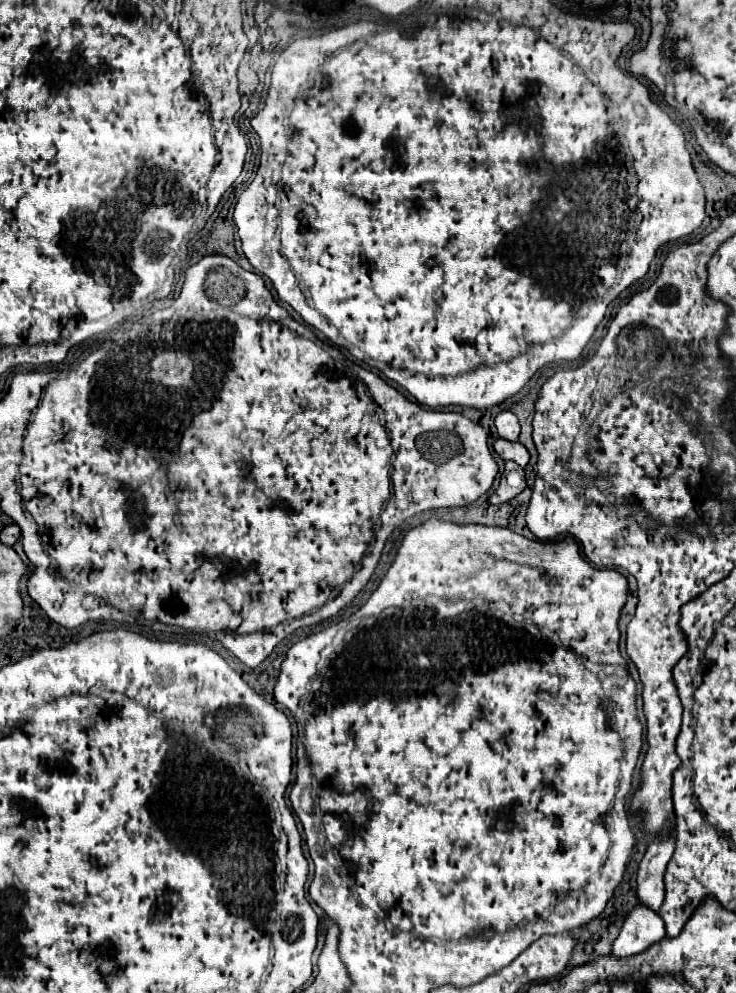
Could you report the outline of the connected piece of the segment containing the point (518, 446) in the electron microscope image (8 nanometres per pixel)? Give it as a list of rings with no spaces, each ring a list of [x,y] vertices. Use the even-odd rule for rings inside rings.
[[[497,438],[495,442],[493,442],[493,448],[495,448],[495,452],[503,458],[503,460],[513,460],[513,462],[517,462],[519,466],[527,466],[527,462],[529,462],[529,452],[527,452],[527,448],[521,444],[521,442],[509,442],[509,440],[503,440],[503,438]]]

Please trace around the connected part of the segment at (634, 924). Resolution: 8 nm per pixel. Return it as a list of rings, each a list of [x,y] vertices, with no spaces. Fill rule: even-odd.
[[[637,904],[629,910],[619,936],[613,942],[615,956],[633,956],[647,950],[651,944],[659,942],[665,936],[665,924],[657,912]]]

